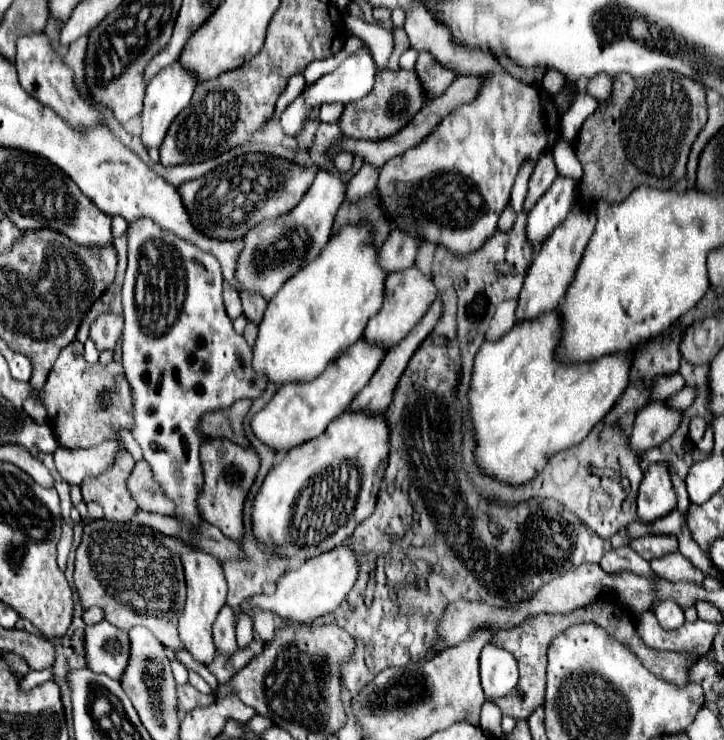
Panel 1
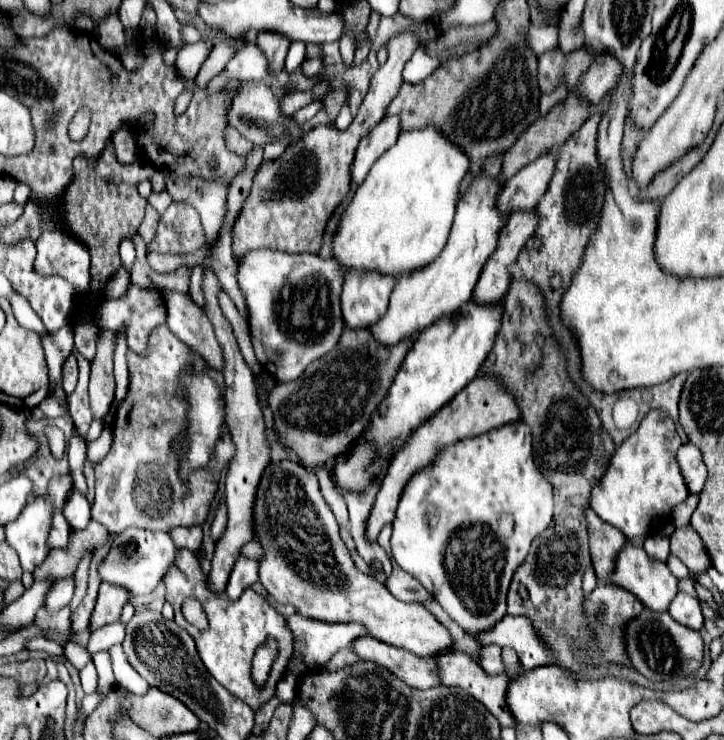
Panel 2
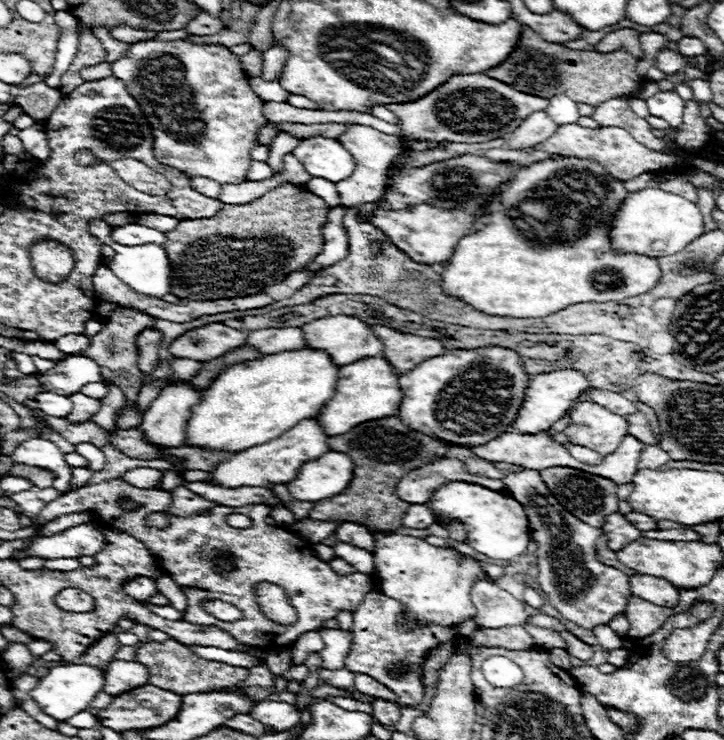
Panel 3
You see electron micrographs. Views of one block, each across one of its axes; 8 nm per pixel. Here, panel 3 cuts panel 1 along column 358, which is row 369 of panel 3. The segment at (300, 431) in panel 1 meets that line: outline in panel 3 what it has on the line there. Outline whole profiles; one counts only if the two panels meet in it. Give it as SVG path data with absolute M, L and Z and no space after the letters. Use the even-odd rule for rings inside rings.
M378 356L362 358L362 360L356 360L354 364L340 368L340 376L336 380L336 392L332 400L324 404L324 408L320 408L320 412L316 414L316 420L320 422L320 426L328 436L338 436L362 422L394 416L402 398L404 394L398 386L398 374L394 374L390 364Z

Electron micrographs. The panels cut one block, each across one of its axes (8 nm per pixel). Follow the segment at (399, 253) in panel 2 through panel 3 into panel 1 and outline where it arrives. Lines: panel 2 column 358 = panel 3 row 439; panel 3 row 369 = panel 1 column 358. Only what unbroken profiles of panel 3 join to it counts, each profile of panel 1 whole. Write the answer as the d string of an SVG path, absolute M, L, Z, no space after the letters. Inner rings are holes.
M342 228L328 240L320 256L292 276L268 302L252 348L256 372L264 372L268 382L278 388L320 376L334 356L360 340L370 316L380 310L384 278L372 246L372 228Z

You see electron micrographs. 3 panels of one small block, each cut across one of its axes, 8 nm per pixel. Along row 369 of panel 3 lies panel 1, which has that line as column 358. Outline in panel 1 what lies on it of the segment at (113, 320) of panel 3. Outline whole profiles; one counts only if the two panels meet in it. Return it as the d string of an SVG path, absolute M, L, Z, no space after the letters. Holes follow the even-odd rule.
M390 68L386 74L376 76L376 84L364 100L356 100L352 104L344 106L344 112L338 120L338 126L344 136L350 138L362 138L362 140L382 140L392 134L396 134L402 126L406 126L412 116L422 108L424 94L420 88L420 82L416 80L414 70L398 70L392 72Z

